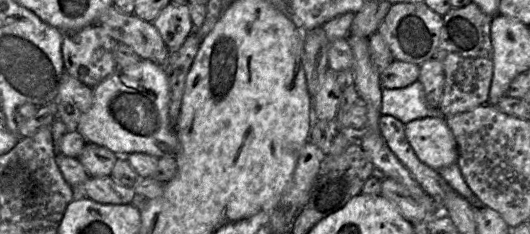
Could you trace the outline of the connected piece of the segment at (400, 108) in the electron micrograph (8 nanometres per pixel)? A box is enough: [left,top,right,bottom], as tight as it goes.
[381,80,442,124]

